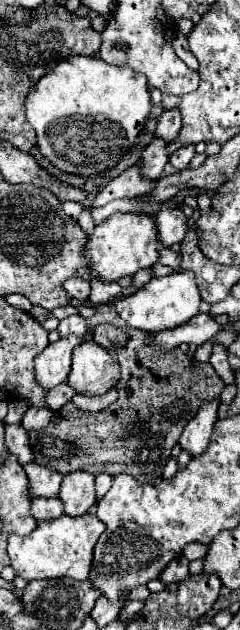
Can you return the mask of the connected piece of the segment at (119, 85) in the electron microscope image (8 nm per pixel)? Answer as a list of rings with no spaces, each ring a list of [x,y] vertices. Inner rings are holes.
[[[76,55],[60,61],[30,89],[30,95],[26,97],[26,115],[30,125],[36,129],[36,147],[38,153],[46,159],[46,163],[40,165],[44,169],[50,169],[58,181],[86,189],[88,197],[84,201],[84,207],[94,201],[98,191],[110,179],[118,177],[124,169],[128,169],[120,165],[130,153],[130,147],[134,145],[140,129],[144,127],[150,107],[150,91],[142,73],[132,71],[130,67],[116,67],[102,59],[86,55]]]

